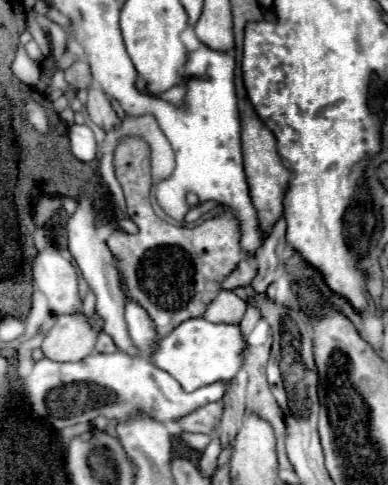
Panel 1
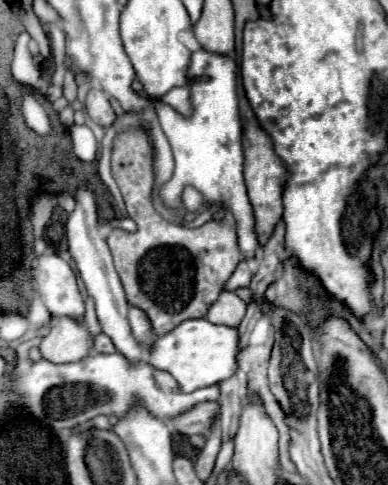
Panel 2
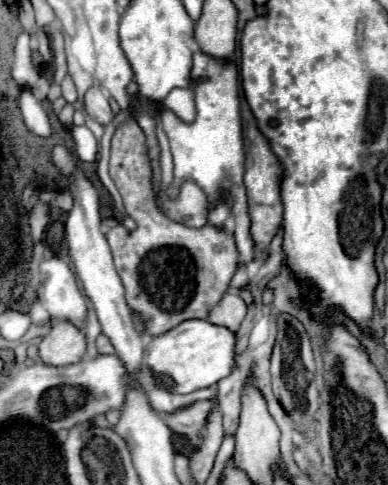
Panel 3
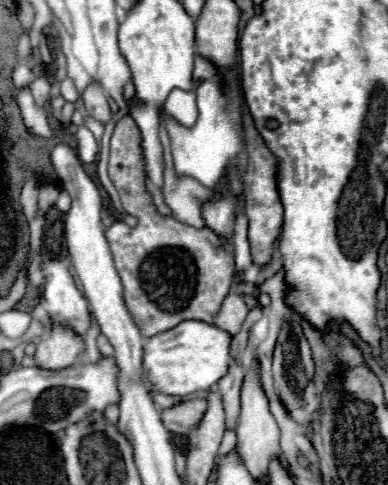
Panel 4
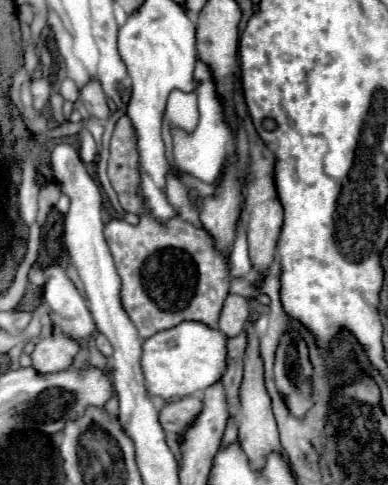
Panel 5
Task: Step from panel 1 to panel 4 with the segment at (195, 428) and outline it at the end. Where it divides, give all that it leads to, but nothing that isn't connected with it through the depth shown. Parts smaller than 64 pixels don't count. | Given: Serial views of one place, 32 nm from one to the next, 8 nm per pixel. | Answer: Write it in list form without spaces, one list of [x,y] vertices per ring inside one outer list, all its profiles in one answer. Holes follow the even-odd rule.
[[[190,398],[184,402],[178,402],[166,410],[162,410],[162,424],[168,432],[184,434],[188,436],[192,428],[200,422],[200,416],[204,414],[204,398]]]

